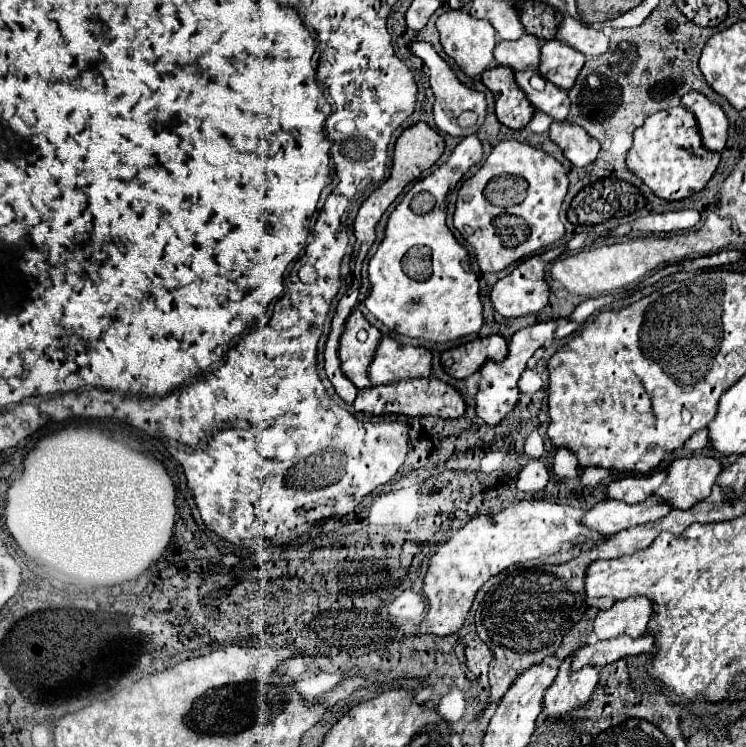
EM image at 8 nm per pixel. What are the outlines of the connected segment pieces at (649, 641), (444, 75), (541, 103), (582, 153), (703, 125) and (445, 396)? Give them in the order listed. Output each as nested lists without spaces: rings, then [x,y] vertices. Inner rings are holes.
[[[643,634],[635,640],[631,636],[617,636],[611,640],[599,640],[595,644],[583,646],[571,654],[573,656],[573,668],[579,670],[587,664],[605,666],[605,664],[611,664],[611,662],[625,658],[625,656],[639,656],[639,654],[651,652],[653,646],[655,646],[653,634]]]
[[[415,42],[415,44],[411,46],[411,50],[429,66],[429,80],[431,80],[431,88],[433,88],[433,94],[435,94],[433,118],[435,118],[437,128],[439,128],[441,132],[445,132],[445,134],[461,136],[461,138],[463,138],[463,136],[469,136],[469,134],[475,134],[475,132],[479,130],[479,126],[483,124],[483,120],[485,120],[485,108],[487,108],[487,104],[485,104],[485,94],[467,88],[467,86],[455,76],[453,68],[435,52],[435,48],[433,48],[431,44],[427,44],[427,42]],[[465,110],[473,110],[473,112],[479,114],[477,124],[471,126],[471,128],[459,128],[459,124],[457,124],[457,116],[459,116],[461,112],[465,112]]]
[[[529,70],[527,72],[515,72],[515,80],[521,86],[521,90],[527,94],[529,102],[537,110],[549,114],[553,120],[565,120],[567,118],[567,112],[569,112],[569,96],[567,96],[565,90],[557,88],[551,82],[547,82],[547,86],[545,86],[543,92],[533,90],[529,86]]]
[[[553,122],[549,136],[563,150],[565,158],[577,168],[585,168],[599,154],[599,142],[581,126],[569,122]]]
[[[701,92],[685,94],[681,98],[681,104],[695,114],[703,146],[713,152],[721,152],[725,148],[727,130],[729,130],[729,120],[723,108],[717,102],[711,102]]]
[[[411,378],[411,380],[399,380],[395,384],[373,386],[373,388],[361,390],[353,406],[357,412],[437,416],[437,418],[461,418],[467,410],[467,402],[463,394],[439,378]]]

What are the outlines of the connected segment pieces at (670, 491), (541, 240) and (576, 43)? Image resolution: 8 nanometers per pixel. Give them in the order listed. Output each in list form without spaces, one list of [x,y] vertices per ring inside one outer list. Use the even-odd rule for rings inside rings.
[[[687,456],[677,458],[667,468],[667,480],[655,492],[675,508],[687,510],[709,496],[715,478],[721,472],[721,462],[713,456]]]
[[[519,140],[499,142],[481,168],[459,188],[457,210],[453,216],[455,228],[473,246],[479,268],[483,272],[501,272],[507,266],[535,254],[535,250],[561,240],[565,236],[565,226],[559,220],[559,210],[567,194],[567,184],[565,168],[551,154]],[[501,174],[519,174],[527,182],[525,196],[519,204],[501,208],[493,206],[483,196],[489,180]]]
[[[565,16],[561,22],[559,40],[587,56],[599,56],[609,48],[609,40],[601,30],[595,30],[573,16]]]

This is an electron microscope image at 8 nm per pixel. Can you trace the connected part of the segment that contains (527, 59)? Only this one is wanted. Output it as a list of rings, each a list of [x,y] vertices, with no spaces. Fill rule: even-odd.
[[[523,34],[519,40],[515,42],[507,42],[501,40],[495,50],[493,56],[497,60],[497,64],[501,66],[509,66],[513,70],[527,70],[527,68],[539,68],[541,62],[541,46],[539,46],[539,38],[531,36],[531,34]]]

